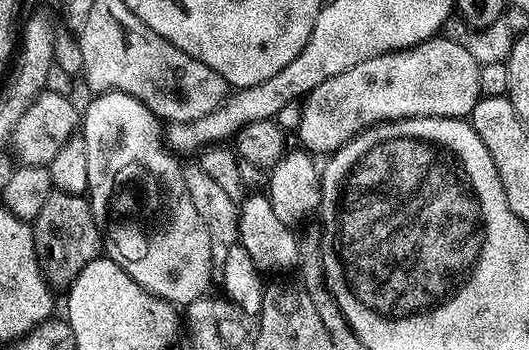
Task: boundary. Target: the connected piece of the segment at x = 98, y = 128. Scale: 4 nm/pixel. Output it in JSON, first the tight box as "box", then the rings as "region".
{"box":[80,92,214,306],"region":[[[104,92],[95,95],[93,99],[94,101],[87,106],[86,112],[84,108],[81,113],[80,134],[84,138],[84,146],[88,146],[88,186],[86,192],[90,201],[90,209],[96,218],[98,231],[102,235],[105,255],[116,261],[136,283],[144,286],[146,290],[162,300],[176,306],[185,306],[194,300],[203,299],[208,294],[206,292],[212,282],[214,251],[211,246],[211,236],[208,234],[207,227],[204,226],[203,219],[198,215],[196,206],[192,205],[192,198],[188,198],[186,183],[182,177],[184,168],[183,165],[178,165],[179,157],[164,145],[163,125],[158,117],[152,114],[152,110],[148,110],[148,106],[144,106],[144,102],[140,102],[123,92]]]}

